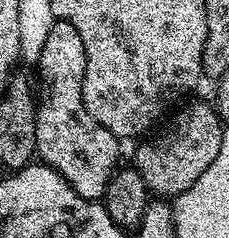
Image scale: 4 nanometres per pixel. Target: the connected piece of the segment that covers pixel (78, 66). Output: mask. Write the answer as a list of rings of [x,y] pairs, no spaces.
[[[56,20],[55,24],[50,26],[50,34],[47,35],[42,49],[38,68],[40,68],[41,78],[48,80],[48,101],[44,105],[43,103],[39,105],[36,114],[37,146],[35,155],[43,163],[49,164],[62,178],[66,178],[68,185],[82,198],[99,201],[104,195],[110,178],[118,171],[118,165],[121,163],[119,160],[122,144],[114,133],[104,129],[98,122],[94,122],[84,108],[80,91],[86,74],[86,50],[82,46],[82,38],[78,34],[78,30],[74,30],[74,26],[70,26],[70,22]]]

